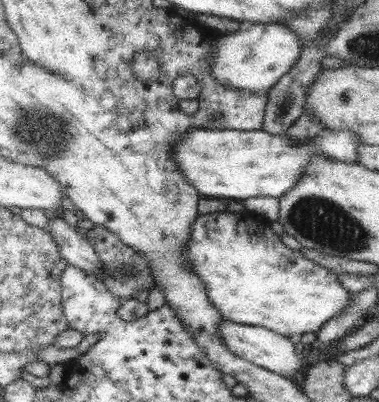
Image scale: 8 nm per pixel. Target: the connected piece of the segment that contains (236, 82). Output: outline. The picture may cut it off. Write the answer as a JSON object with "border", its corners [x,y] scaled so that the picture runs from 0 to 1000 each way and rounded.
{"border":[[[675,57],[580,92],[551,172],[591,214],[710,234],[718,216],[778,167],[797,127],[789,90],[765,67],[739,57]]]}

